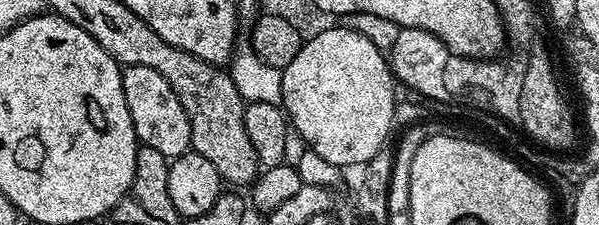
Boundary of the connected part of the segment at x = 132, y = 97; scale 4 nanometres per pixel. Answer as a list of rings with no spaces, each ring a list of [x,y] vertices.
[[[127,65],[122,69],[124,103],[128,103],[128,115],[132,115],[132,127],[138,136],[139,146],[147,145],[152,151],[160,151],[167,159],[179,157],[190,149],[190,124],[176,91],[164,79],[164,75],[152,71],[152,67]]]

